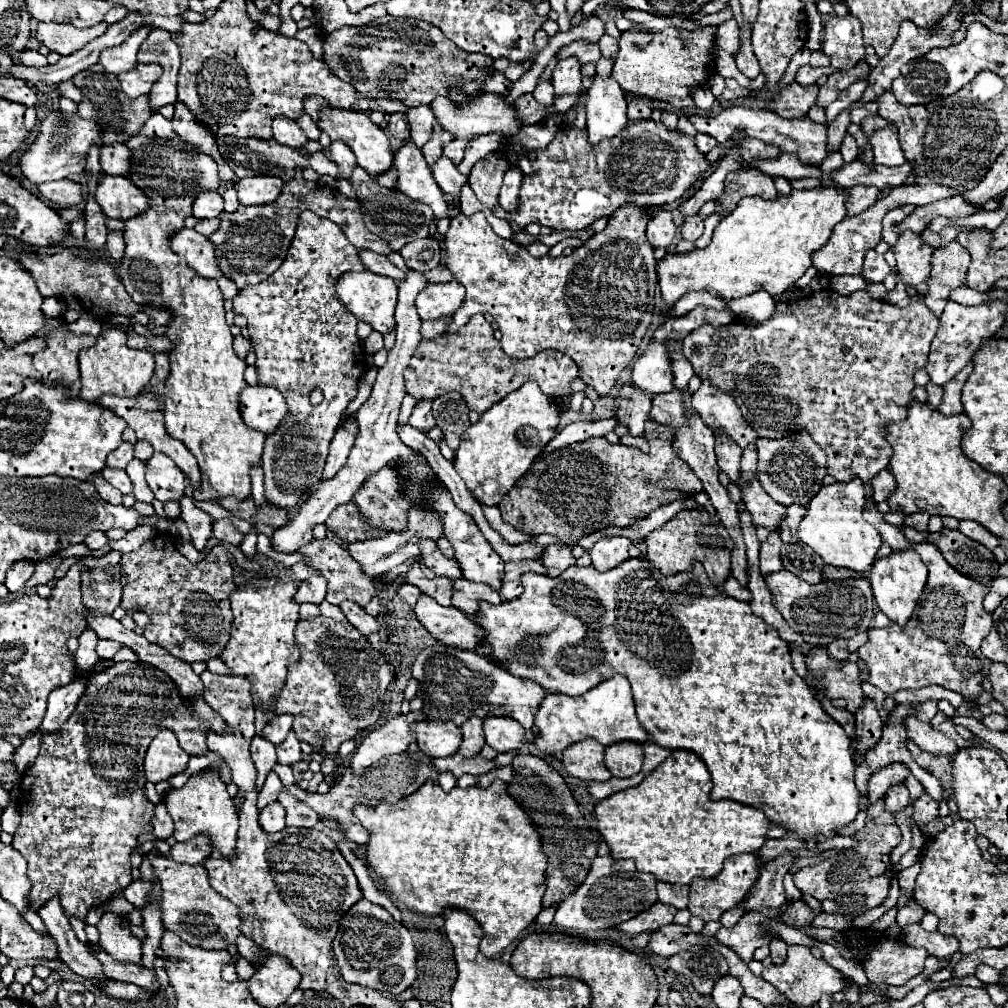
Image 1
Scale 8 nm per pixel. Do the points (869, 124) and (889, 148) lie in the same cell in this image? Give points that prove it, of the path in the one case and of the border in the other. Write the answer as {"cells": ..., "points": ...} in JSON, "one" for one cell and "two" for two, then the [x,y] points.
{"cells":"two","points":[[870,137],[875,133],[875,130],[880,130],[882,129],[882,127],[894,125]]}

